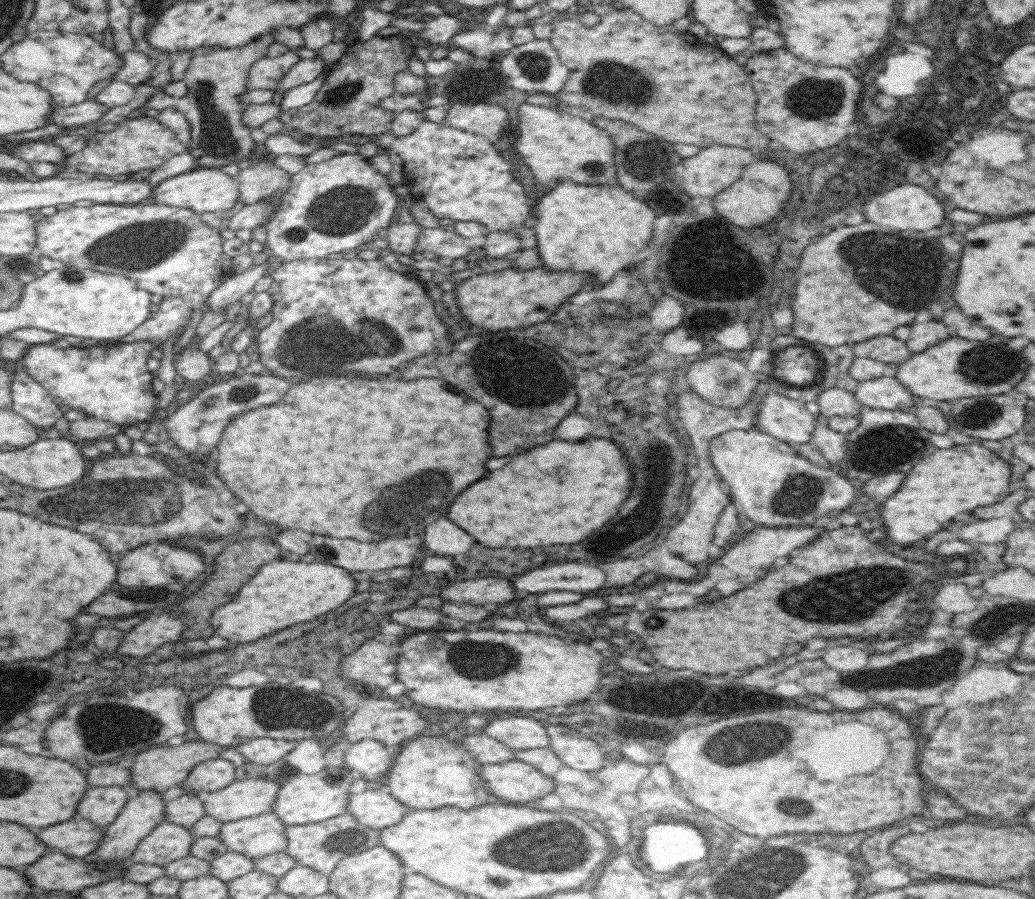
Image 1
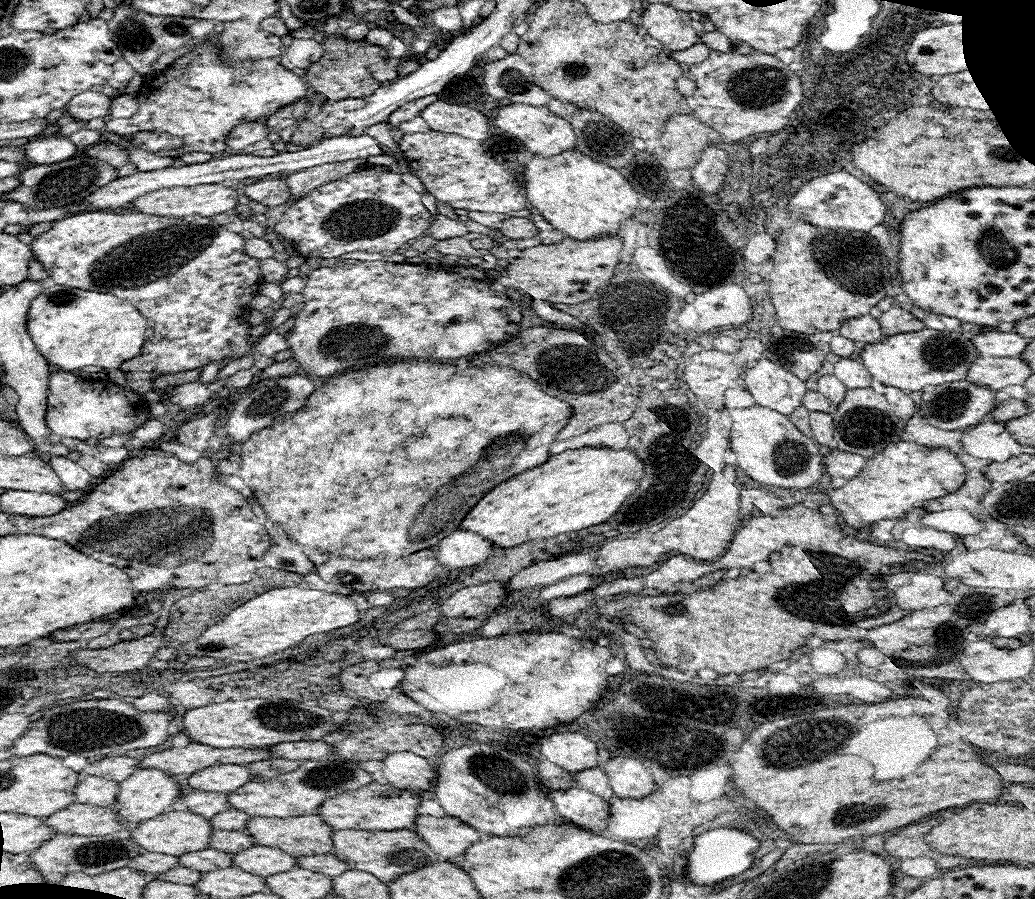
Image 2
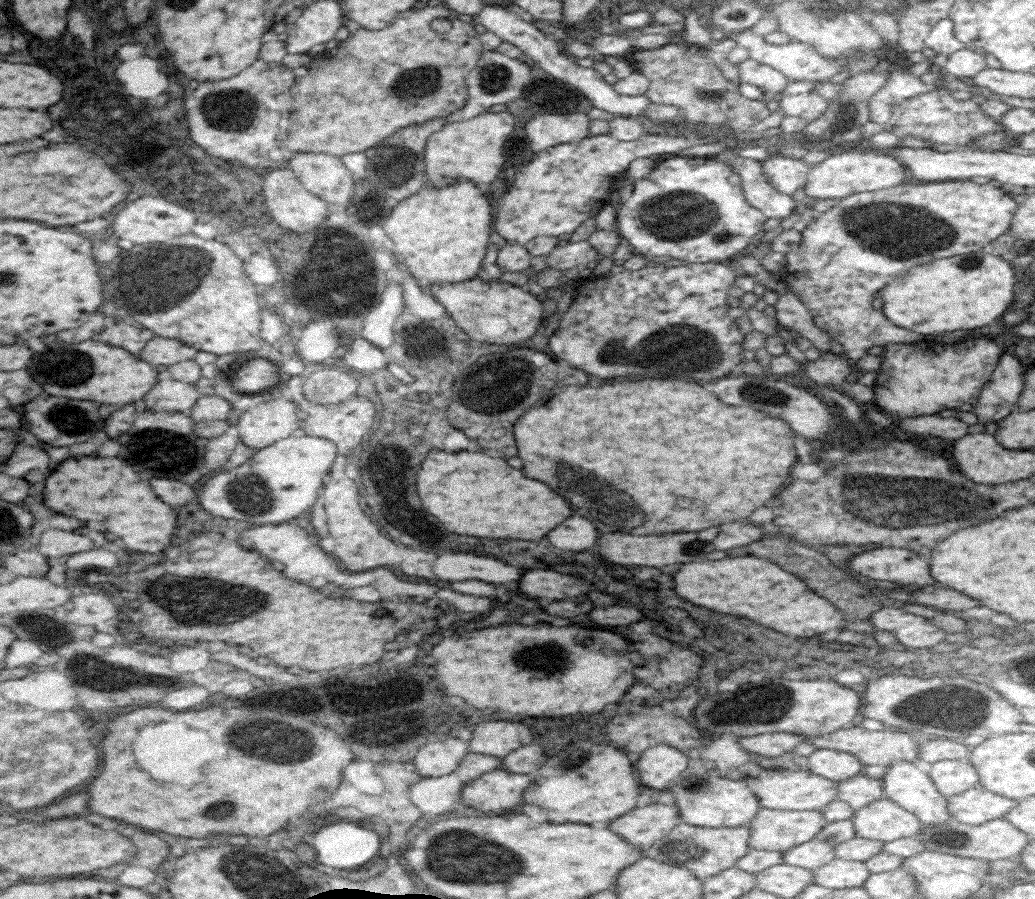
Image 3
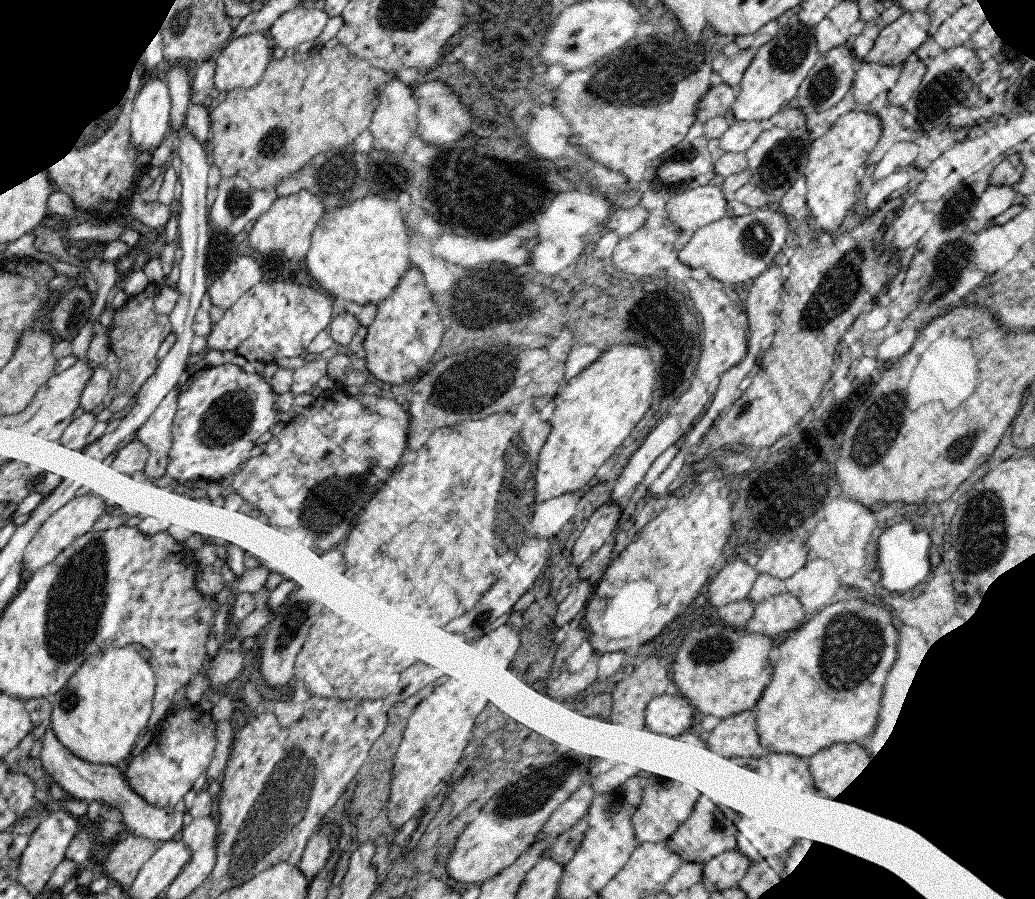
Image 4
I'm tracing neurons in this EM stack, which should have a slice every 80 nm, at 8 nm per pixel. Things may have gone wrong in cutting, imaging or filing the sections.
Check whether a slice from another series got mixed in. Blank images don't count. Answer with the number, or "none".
none

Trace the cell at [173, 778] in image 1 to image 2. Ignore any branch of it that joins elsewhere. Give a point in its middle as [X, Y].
[181, 762]

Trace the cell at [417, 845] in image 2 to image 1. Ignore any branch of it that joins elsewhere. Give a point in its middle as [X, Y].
[323, 846]

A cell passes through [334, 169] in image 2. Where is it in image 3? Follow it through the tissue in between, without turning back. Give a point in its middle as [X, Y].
[776, 206]

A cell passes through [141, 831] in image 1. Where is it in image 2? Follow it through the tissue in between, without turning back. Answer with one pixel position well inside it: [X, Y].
[152, 793]

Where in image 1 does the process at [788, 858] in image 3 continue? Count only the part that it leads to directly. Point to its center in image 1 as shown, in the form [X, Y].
[228, 867]

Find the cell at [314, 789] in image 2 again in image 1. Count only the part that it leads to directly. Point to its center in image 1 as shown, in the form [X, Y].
[242, 799]

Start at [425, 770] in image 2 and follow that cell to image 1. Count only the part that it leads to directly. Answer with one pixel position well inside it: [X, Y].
[368, 756]

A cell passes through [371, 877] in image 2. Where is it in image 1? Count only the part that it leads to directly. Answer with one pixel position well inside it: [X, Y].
[303, 882]

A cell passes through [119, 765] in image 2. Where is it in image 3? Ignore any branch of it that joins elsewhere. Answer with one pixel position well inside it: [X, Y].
[932, 751]

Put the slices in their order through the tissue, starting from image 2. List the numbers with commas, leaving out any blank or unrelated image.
2, 4, 3, 1

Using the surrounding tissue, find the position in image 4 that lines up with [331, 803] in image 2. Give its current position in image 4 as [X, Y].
[643, 818]

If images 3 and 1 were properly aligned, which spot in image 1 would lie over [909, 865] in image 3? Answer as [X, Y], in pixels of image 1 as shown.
[148, 889]

